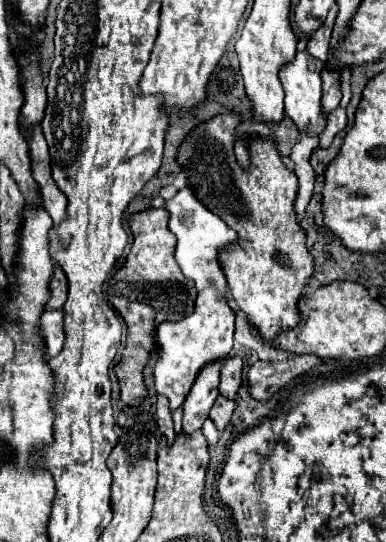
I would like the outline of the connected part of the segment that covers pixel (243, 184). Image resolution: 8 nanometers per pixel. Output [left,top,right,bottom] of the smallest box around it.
[176,113,314,339]

